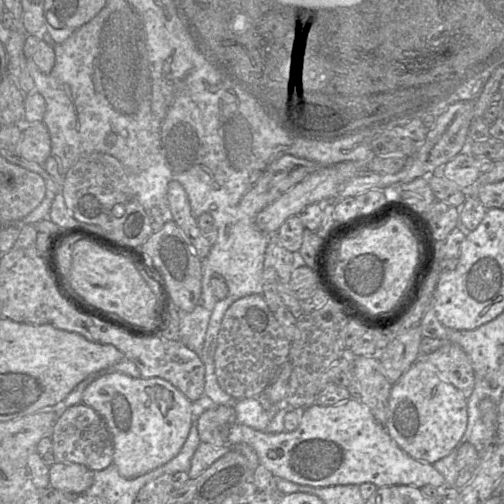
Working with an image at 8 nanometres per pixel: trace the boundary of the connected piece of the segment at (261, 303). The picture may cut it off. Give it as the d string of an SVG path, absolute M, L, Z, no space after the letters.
M260 294L237 299L225 312L214 353L215 374L221 388L236 400L260 395L287 361L291 341Z

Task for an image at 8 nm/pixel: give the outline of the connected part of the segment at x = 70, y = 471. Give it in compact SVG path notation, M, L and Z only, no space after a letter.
M54 463L49 466L50 487L65 494L84 494L93 484L94 471L79 463Z

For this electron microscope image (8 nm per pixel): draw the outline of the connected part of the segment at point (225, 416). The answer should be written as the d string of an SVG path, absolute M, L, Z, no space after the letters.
M216 405L196 420L200 441L214 446L230 445L229 432L238 423L233 407Z

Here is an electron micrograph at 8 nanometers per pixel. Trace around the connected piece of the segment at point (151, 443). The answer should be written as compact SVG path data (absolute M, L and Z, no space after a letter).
M101 372L82 394L83 404L93 408L107 424L113 439L113 464L121 476L142 476L177 456L195 423L193 402L169 381L133 378L120 372Z

